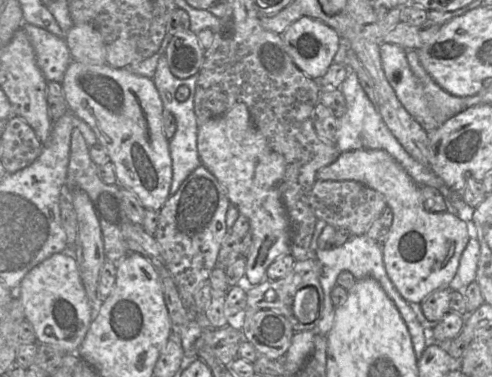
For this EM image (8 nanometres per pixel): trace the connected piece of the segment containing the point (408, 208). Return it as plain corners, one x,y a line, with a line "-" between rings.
358,149
340,152
337,159
317,172
317,180
356,181
381,193
393,214
388,238
382,245
383,263
392,284
408,303
421,304
431,293
448,288
457,273
460,257
470,237
467,224
448,211
429,213
424,209
419,186
409,177
402,166
384,150

